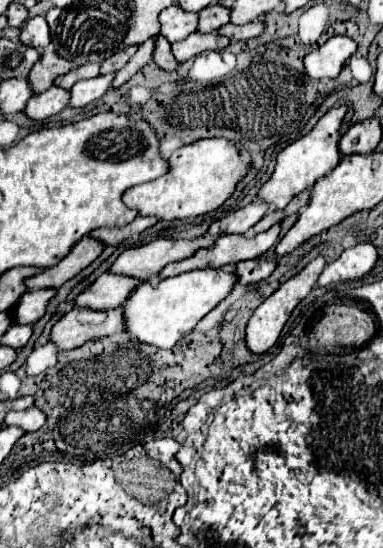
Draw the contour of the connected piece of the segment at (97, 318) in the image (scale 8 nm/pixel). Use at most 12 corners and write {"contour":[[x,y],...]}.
{"contour":[[79,307],[53,325],[51,341],[75,349],[121,331],[119,309]]}

